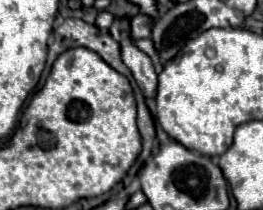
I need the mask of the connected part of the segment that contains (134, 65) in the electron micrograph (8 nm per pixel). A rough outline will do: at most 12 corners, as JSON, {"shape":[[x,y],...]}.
{"shape":[[120,21],[122,61],[144,99],[154,99],[158,75],[152,59],[132,43]]}

